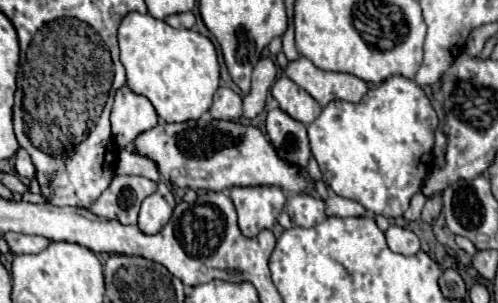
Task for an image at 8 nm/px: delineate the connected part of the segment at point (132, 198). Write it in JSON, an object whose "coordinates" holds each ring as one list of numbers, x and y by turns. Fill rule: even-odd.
{"coordinates":[[114,176,104,194,88,210,120,224,136,224,142,200,156,192,156,188,152,180,142,176]]}

